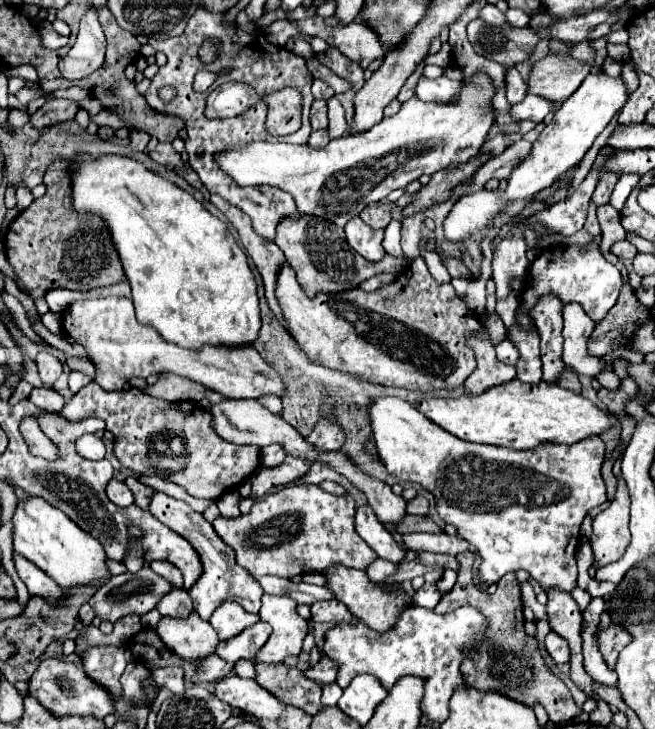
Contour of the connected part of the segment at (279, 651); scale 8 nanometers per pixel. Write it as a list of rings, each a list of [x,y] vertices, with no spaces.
[[[262,596],[258,616],[272,626],[272,636],[258,650],[256,662],[282,664],[288,656],[302,652],[302,640],[308,634],[308,622],[296,614],[296,602],[290,596]]]

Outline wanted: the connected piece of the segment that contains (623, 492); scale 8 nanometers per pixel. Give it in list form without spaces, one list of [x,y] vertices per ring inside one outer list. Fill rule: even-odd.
[[[616,478],[616,498],[612,504],[602,510],[594,518],[594,534],[590,538],[594,562],[598,566],[604,566],[608,562],[614,562],[624,554],[628,540],[630,540],[630,498],[628,488],[624,486],[624,478]]]

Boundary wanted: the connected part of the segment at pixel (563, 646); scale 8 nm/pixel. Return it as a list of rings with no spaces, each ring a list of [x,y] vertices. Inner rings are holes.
[[[550,632],[550,634],[546,636],[546,640],[544,640],[544,646],[546,646],[548,654],[552,656],[552,660],[554,660],[556,664],[568,662],[570,650],[568,650],[568,642],[566,642],[562,636],[558,636],[556,632]]]

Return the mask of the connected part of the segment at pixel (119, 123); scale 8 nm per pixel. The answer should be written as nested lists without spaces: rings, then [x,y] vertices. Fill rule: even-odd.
[[[102,110],[100,114],[96,114],[94,118],[92,118],[98,126],[112,126],[113,129],[117,130],[120,128],[131,128],[116,114],[116,112],[112,112],[112,110]]]

